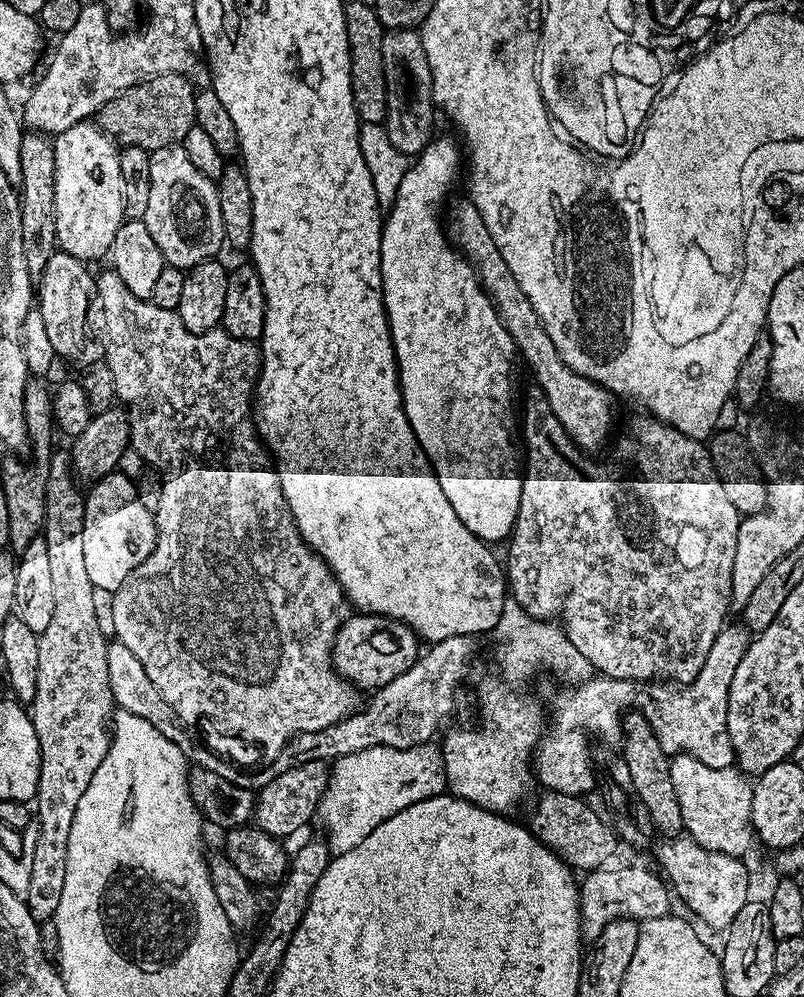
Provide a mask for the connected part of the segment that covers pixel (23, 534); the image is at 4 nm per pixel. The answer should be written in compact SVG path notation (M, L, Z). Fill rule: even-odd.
M29 379L24 391L24 417L28 443L32 456L36 459L36 465L33 468L27 468L16 460L10 461L4 468L4 484L2 484L8 511L8 544L16 550L23 550L26 546L30 546L30 542L34 542L41 535L44 526L44 484L48 481L48 465L54 451L54 445L52 445L54 421L52 392L43 379Z

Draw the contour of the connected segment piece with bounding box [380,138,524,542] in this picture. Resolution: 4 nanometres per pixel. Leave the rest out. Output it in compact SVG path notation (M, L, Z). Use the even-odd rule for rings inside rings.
M439 138L429 140L419 156L415 157L414 162L409 163L405 170L405 177L402 178L402 184L398 187L396 201L393 202L392 208L386 212L386 219L383 221L380 233L380 273L382 274L382 290L384 291L384 309L388 315L392 345L396 351L396 369L400 375L400 393L404 399L404 413L414 430L421 450L428 455L434 474L438 478L438 486L442 486L442 494L446 494L450 506L454 506L454 514L458 514L458 518L462 518L466 530L470 530L478 539L485 542L493 542L492 540L504 542L511 537L512 527L516 524L518 506L522 498L522 482L524 481L522 448L518 443L518 400L516 404L516 388L512 385L512 367L518 364L518 353L510 334L506 334L506 326L502 326L502 322L498 318L491 298L481 288L480 277L476 275L476 269L453 247L442 227L440 207L443 206L444 199L447 198L448 191L451 190L452 183L456 180L456 175L459 172L461 175L462 172L462 148L455 139L453 140L439 140Z

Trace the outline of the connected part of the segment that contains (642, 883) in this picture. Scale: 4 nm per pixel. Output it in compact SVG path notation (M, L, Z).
M605 866L589 871L585 875L588 877L579 881L580 934L585 941L597 940L604 927L615 920L660 922L669 915L671 908L668 907L671 906L673 897L670 895L669 885L655 871L652 873L646 868L612 867Z

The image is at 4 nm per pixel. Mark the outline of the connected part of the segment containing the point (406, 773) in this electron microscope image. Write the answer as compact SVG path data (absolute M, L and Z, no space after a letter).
M429 742L409 748L374 746L335 757L315 815L324 827L329 853L354 850L354 846L358 846L370 830L378 830L386 818L394 818L394 814L406 810L406 806L414 806L414 802L445 795L448 779L444 773L444 753L434 745Z

